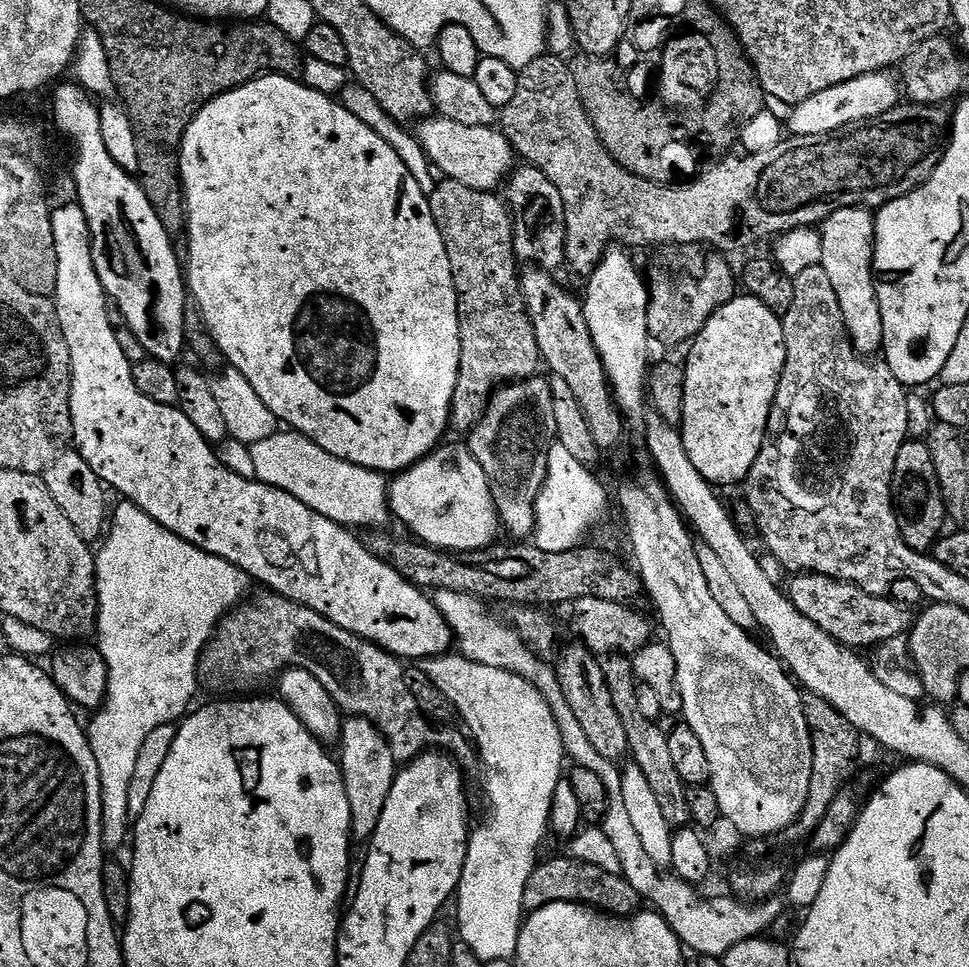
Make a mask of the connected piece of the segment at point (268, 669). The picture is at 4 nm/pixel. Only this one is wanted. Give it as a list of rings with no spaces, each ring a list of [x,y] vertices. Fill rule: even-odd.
[[[260,590],[260,593],[254,596],[237,604],[220,621],[212,641],[204,647],[204,652],[200,656],[198,677],[203,687],[205,684],[210,691],[220,692],[216,694],[227,693],[224,692],[227,688],[232,691],[229,692],[232,694],[256,694],[259,693],[256,691],[259,690],[260,683],[267,676],[275,677],[287,669],[301,668],[314,674],[314,678],[318,678],[318,682],[326,686],[330,698],[336,703],[341,713],[348,716],[361,716],[374,724],[386,738],[397,762],[414,760],[417,756],[429,751],[430,746],[439,746],[447,750],[460,762],[464,762],[468,755],[473,755],[473,745],[463,735],[460,737],[456,732],[439,732],[438,729],[432,728],[431,722],[424,717],[415,694],[408,689],[408,684],[404,681],[406,664],[401,657],[393,656],[391,652],[379,648],[377,644],[372,644],[369,640],[362,639],[361,636],[350,634],[350,630],[342,630],[342,626],[334,626],[334,622],[322,618],[322,614],[310,610],[305,604],[287,600],[285,596],[267,590]]]

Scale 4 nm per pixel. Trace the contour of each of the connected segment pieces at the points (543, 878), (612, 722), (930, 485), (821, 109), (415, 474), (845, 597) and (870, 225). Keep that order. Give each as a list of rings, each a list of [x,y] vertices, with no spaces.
[[[564,854],[557,860],[548,860],[537,863],[535,870],[530,874],[530,878],[524,887],[524,911],[531,914],[545,908],[551,904],[583,904],[589,908],[595,908],[601,912],[606,912],[614,916],[633,915],[641,907],[642,901],[638,890],[626,882],[626,878],[620,874],[610,874],[598,866],[590,866],[590,862],[572,859],[571,855]]]
[[[573,642],[563,648],[564,645],[555,657],[554,667],[558,682],[562,686],[562,694],[566,694],[570,710],[574,710],[574,718],[578,718],[590,746],[594,746],[594,750],[598,750],[602,758],[613,762],[623,761],[629,755],[626,726],[622,726],[618,710],[614,710],[614,698],[610,698],[610,690],[606,686],[606,678],[602,674],[597,653],[591,652],[585,644],[579,642]]]
[[[923,439],[905,440],[902,450],[898,450],[898,458],[894,458],[892,503],[905,542],[916,552],[931,553],[936,547],[936,541],[945,531],[944,519],[949,519],[950,513],[944,502],[942,486],[938,482],[934,454],[930,454],[930,446]]]
[[[892,70],[871,72],[862,74],[858,78],[850,78],[850,82],[830,86],[830,90],[822,90],[822,94],[814,94],[795,105],[791,116],[786,121],[786,128],[792,136],[830,134],[837,132],[840,128],[847,128],[850,124],[861,124],[863,120],[878,118],[882,114],[900,107],[901,103],[901,77]]]
[[[437,447],[436,451],[413,464],[411,468],[405,468],[391,481],[388,489],[388,506],[391,515],[395,519],[397,516],[421,544],[442,548],[446,552],[476,552],[480,548],[489,547],[497,539],[495,536],[496,532],[498,533],[498,521],[490,482],[486,482],[482,466],[478,466],[474,454],[468,451],[467,447],[444,447]]]
[[[801,572],[793,575],[791,579],[792,581],[786,585],[786,591],[794,602],[794,606],[798,606],[798,610],[802,610],[802,614],[806,614],[806,618],[810,618],[810,622],[814,622],[814,626],[826,630],[826,634],[830,634],[830,638],[834,638],[839,644],[844,644],[847,648],[865,650],[864,648],[873,647],[872,649],[875,649],[877,646],[884,646],[889,642],[896,642],[896,639],[900,635],[903,637],[909,631],[909,609],[898,602],[894,602],[888,596],[875,596],[866,590],[862,590],[858,586],[854,586],[850,582],[835,580],[834,578],[823,576],[817,572]]]
[[[843,208],[834,214],[830,214],[830,218],[826,218],[824,223],[819,225],[818,231],[822,238],[822,258],[820,259],[820,265],[822,266],[822,270],[826,270],[826,274],[830,274],[830,283],[834,285],[834,294],[838,294],[838,306],[842,306],[842,322],[846,322],[846,330],[850,334],[852,345],[861,354],[879,353],[884,343],[884,335],[882,334],[882,310],[878,306],[878,294],[876,293],[876,271],[872,268],[874,266],[874,250],[876,249],[875,215],[867,208]]]

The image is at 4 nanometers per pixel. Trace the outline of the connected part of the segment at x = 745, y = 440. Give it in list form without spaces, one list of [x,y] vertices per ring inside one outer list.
[[[737,294],[730,302],[726,302],[726,306],[722,306],[710,317],[704,329],[698,333],[695,340],[691,341],[688,350],[688,360],[683,361],[686,390],[684,391],[684,405],[682,406],[682,422],[678,425],[682,434],[682,442],[686,446],[686,454],[690,454],[690,463],[696,467],[698,474],[702,474],[702,478],[706,478],[708,484],[713,486],[721,486],[720,484],[743,485],[745,478],[750,474],[750,466],[754,466],[754,458],[758,458],[758,454],[762,450],[762,442],[768,433],[770,410],[776,401],[778,382],[782,378],[782,370],[786,366],[786,338],[784,337],[783,319],[777,316],[774,310],[770,310],[770,306],[758,302],[758,298],[747,294]]]

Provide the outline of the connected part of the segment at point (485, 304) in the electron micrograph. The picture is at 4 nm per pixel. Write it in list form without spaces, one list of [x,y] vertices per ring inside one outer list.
[[[444,178],[437,183],[434,194],[428,197],[434,222],[438,222],[438,234],[442,234],[442,242],[446,242],[446,254],[450,254],[450,270],[458,294],[460,369],[458,386],[454,386],[450,424],[463,434],[471,433],[476,427],[497,388],[518,380],[530,380],[542,368],[538,338],[534,338],[534,326],[528,317],[520,289],[522,272],[516,269],[518,259],[513,242],[512,214],[505,201],[496,195],[495,191],[474,190],[470,186],[462,186],[462,182]]]

